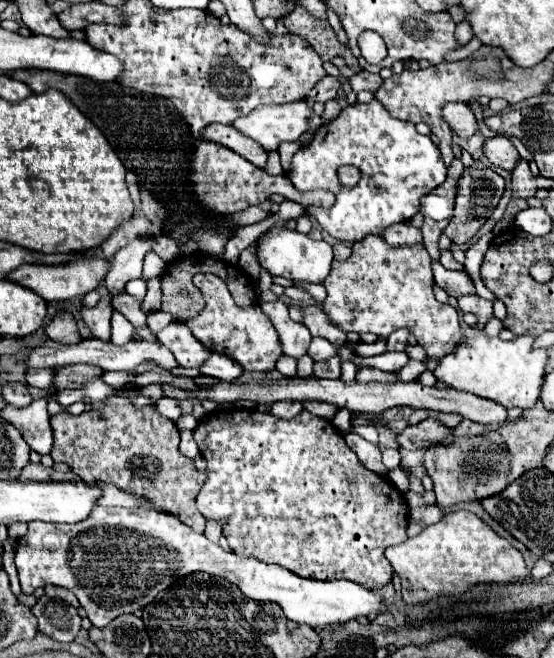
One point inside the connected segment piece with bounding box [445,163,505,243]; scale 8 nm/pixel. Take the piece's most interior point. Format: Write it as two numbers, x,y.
480,189

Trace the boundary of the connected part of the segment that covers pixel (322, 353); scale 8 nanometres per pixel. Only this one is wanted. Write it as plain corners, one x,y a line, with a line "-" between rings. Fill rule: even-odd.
313,337
307,355
309,355
313,361
327,361
327,359
331,359
331,357
337,355
337,347
331,345
331,343
329,343
327,339
323,339
323,337

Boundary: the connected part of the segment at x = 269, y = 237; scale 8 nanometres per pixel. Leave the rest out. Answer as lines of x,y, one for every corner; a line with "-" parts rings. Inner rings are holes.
271,227
255,243
255,255
257,261
267,273
273,277
287,277
287,279
297,279
297,281
307,281
307,283
323,283
323,279
331,271
331,261
333,261
333,251
331,245
325,241
313,241
309,235
303,235
299,231
291,231
287,227

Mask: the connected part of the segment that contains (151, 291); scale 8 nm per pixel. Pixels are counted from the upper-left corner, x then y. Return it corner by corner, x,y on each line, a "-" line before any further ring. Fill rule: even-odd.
149,279
147,281
147,295
145,295
145,301
143,301
143,311
149,313
149,311
157,311
161,305
161,285
159,285
159,279

